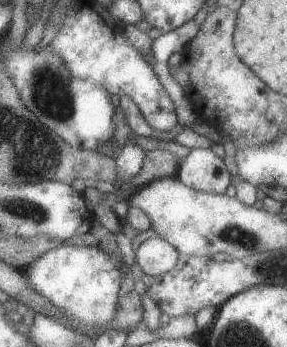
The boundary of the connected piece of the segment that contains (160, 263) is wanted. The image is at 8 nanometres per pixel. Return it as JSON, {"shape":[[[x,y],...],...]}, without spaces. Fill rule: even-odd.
{"shape":[[[149,237],[144,240],[134,249],[134,254],[146,279],[171,270],[179,258],[175,248],[161,237]]]}

